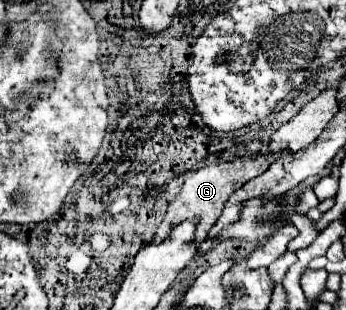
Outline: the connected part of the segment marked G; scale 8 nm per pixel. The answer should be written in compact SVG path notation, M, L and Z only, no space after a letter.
M271 153L271 155L251 155L251 157L241 157L241 159L235 159L235 161L229 161L229 163L217 163L217 165L209 165L209 167L201 167L197 171L191 171L183 183L183 189L181 193L169 203L169 209L165 213L165 219L161 221L161 225L157 227L157 233L155 233L155 241L153 243L159 243L163 241L169 231L183 223L185 219L197 219L197 229L195 229L195 239L191 241L193 245L199 245L207 239L207 233L209 229L217 223L227 199L231 197L231 193L235 193L239 187L243 187L249 179L261 175L281 153Z

